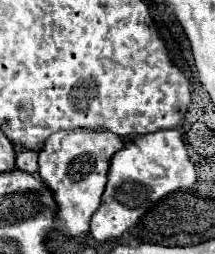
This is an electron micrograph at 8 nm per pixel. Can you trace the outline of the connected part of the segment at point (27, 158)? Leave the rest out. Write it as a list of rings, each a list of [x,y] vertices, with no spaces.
[[[22,151],[16,157],[16,167],[24,169],[28,173],[36,173],[36,169],[38,169],[38,153],[36,151]]]

